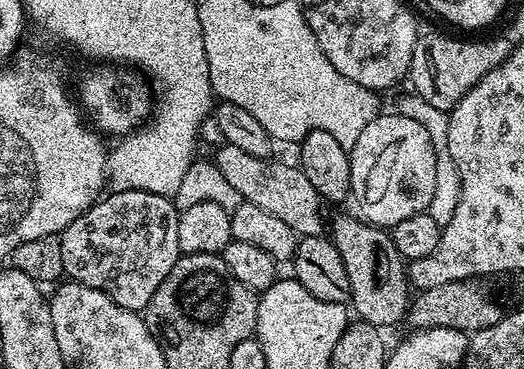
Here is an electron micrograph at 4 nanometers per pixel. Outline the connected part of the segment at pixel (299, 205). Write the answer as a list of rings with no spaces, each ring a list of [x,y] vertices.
[[[228,143],[224,144],[215,154],[217,154],[214,157],[216,167],[222,170],[222,174],[230,182],[230,186],[234,186],[234,190],[238,190],[241,201],[254,206],[262,206],[262,210],[274,214],[274,218],[282,218],[282,222],[286,222],[286,226],[290,226],[290,230],[294,230],[297,237],[318,236],[325,231],[324,212],[320,209],[322,197],[317,194],[314,186],[306,178],[306,174],[295,163],[283,164],[282,161],[276,160],[277,158],[255,157]]]

